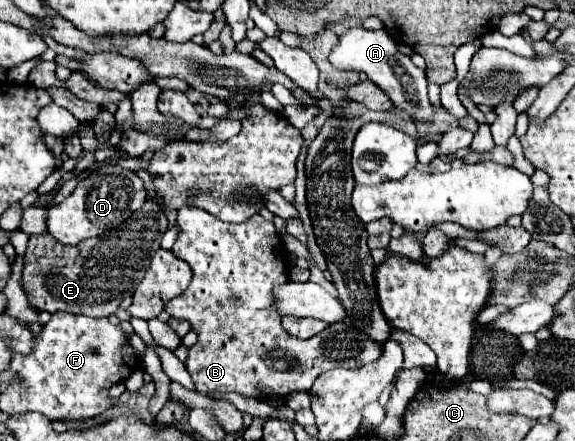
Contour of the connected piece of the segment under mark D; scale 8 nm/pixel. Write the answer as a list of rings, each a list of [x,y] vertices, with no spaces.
[[[122,168],[116,174],[106,174],[104,170],[92,170],[78,182],[72,196],[68,196],[58,206],[48,208],[48,232],[60,242],[76,246],[86,238],[100,236],[102,232],[118,228],[144,202],[146,202],[146,190],[142,180],[134,172]]]

